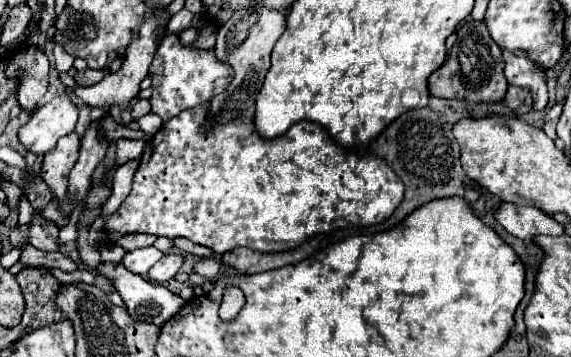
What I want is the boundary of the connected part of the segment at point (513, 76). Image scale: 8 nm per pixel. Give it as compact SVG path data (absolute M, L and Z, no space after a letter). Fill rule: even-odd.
M504 51L504 63L506 63L506 67L504 67L506 81L532 89L532 107L536 111L542 111L548 103L544 71L538 69L534 63L530 63L530 59L516 57L510 51Z

